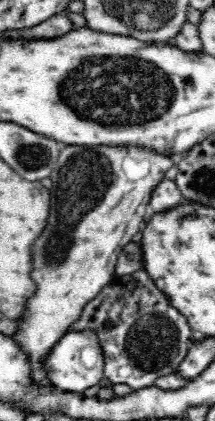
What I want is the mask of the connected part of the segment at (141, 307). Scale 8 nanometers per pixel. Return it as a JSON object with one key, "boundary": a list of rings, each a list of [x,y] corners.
{"boundary":[[[136,270],[128,275],[116,274],[94,299],[86,303],[78,319],[70,323],[68,332],[92,330],[98,345],[102,348],[105,363],[103,375],[107,382],[131,387],[133,391],[154,386],[158,378],[174,373],[181,365],[190,346],[192,329],[188,320],[178,308],[158,289],[154,280],[144,270]]]}

